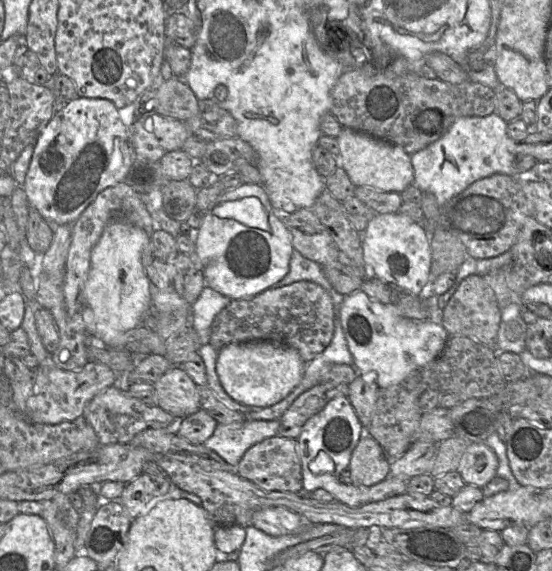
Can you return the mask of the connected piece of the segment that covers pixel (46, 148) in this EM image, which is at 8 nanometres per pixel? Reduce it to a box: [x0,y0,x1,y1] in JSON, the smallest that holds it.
[22,98,137,228]

